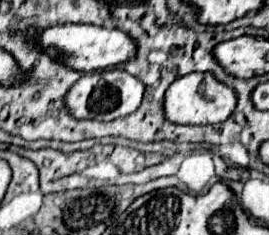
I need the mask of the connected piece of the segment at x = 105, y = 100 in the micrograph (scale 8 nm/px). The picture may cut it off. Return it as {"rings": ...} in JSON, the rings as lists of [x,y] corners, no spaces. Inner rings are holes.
{"rings":[[[112,69],[112,71],[102,71],[102,73],[92,71],[92,73],[84,73],[84,77],[72,85],[66,97],[66,105],[76,119],[112,121],[112,119],[120,119],[134,113],[140,107],[142,97],[144,97],[144,83],[132,77],[130,73],[122,69]]]}

